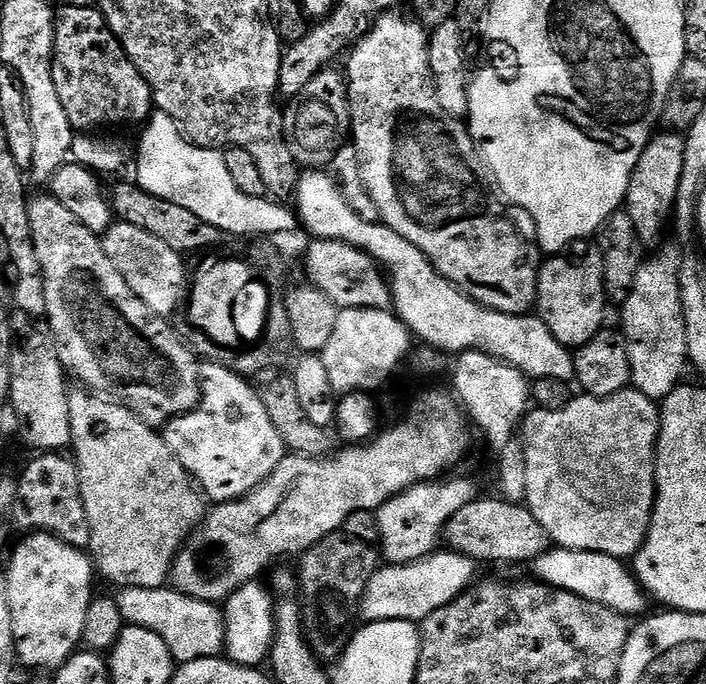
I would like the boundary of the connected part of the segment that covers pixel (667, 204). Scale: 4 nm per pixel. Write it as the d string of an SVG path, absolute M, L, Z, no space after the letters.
M671 130L660 133L653 135L648 145L642 150L634 166L626 201L626 211L630 222L634 222L634 230L638 230L638 238L645 246L656 243L659 245L664 227L667 224L669 227L670 217L673 215L678 198L678 186L682 182L682 166L686 162L685 137Z

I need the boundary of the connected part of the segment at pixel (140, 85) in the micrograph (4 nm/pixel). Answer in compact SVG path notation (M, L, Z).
M61 6L55 13L52 73L70 126L77 133L88 134L103 124L143 125L154 111L152 92L116 35L108 29L99 7Z

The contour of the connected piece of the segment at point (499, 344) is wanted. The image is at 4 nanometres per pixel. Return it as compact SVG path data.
M304 170L296 183L294 211L309 237L318 240L346 242L370 254L386 269L392 286L394 311L417 341L445 354L484 352L503 364L517 368L532 380L558 378L571 381L576 375L573 353L550 334L539 315L511 316L495 312L460 291L433 266L402 234L387 228L383 222L367 224L346 202L340 186L327 171Z

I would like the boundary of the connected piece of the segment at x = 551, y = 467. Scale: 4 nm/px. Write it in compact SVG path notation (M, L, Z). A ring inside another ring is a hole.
M629 386L613 396L577 395L562 410L532 410L522 421L522 443L526 458L526 506L538 518L542 530L546 530L553 545L570 550L590 550L598 554L610 554L621 558L631 558L644 545L644 535L648 533L650 518L656 501L656 443L660 433L660 409L657 401L646 398L646 394L637 392Z

